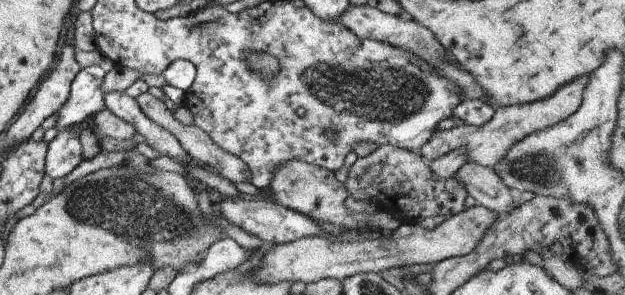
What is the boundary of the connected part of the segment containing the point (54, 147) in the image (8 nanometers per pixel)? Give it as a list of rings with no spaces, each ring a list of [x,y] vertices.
[[[68,126],[48,144],[44,171],[55,181],[74,171],[82,160],[80,138],[76,135],[74,127]]]

